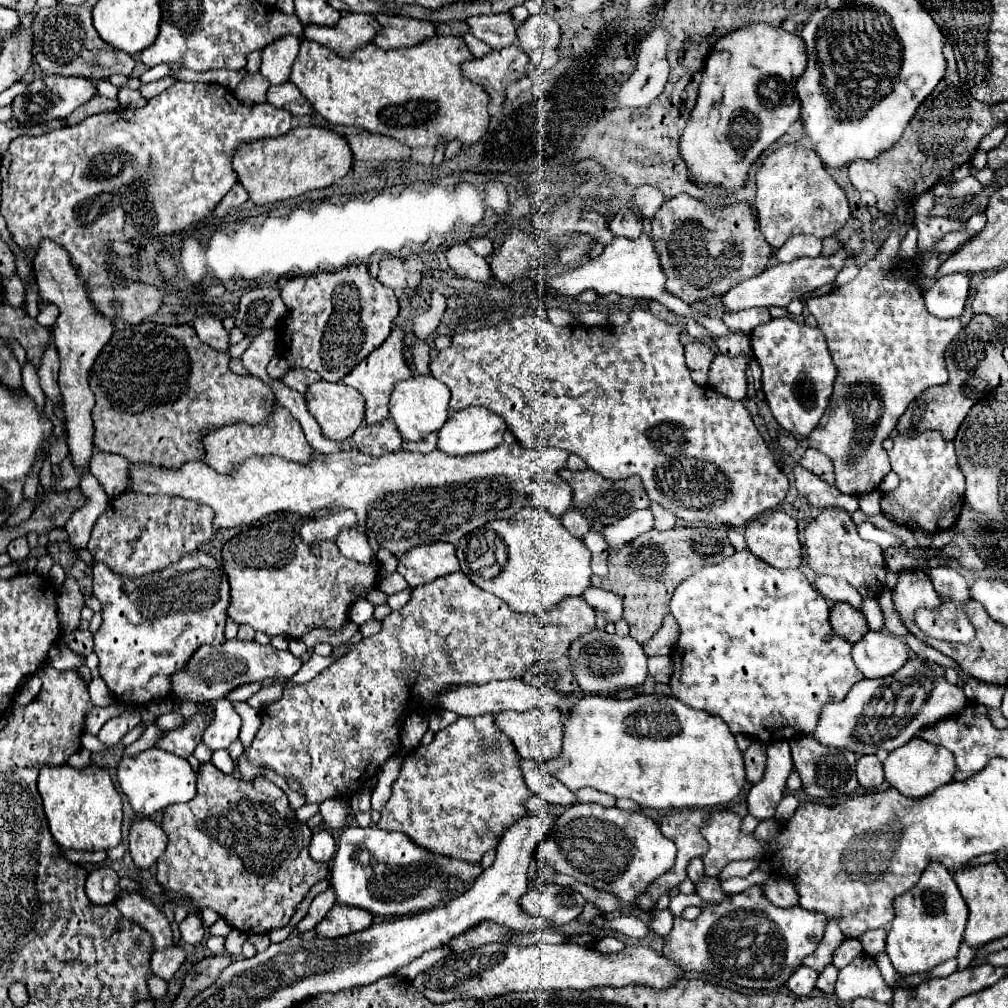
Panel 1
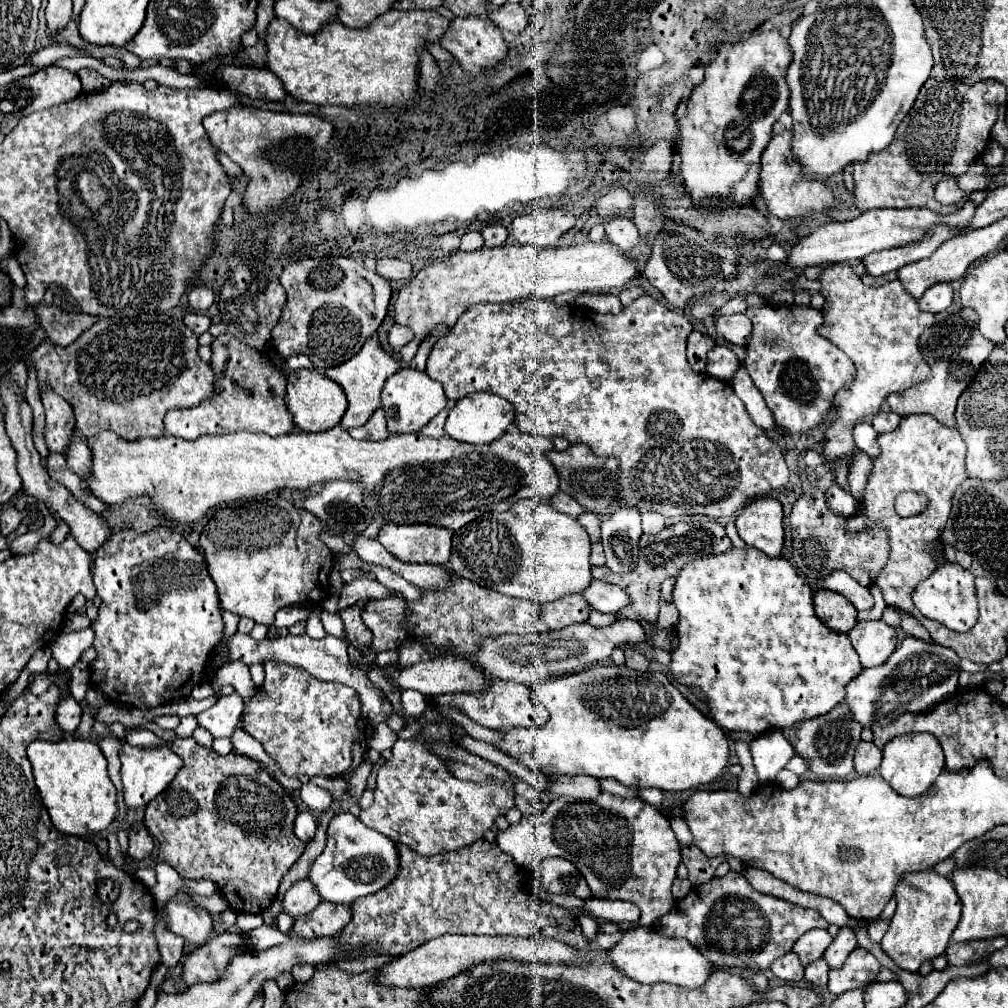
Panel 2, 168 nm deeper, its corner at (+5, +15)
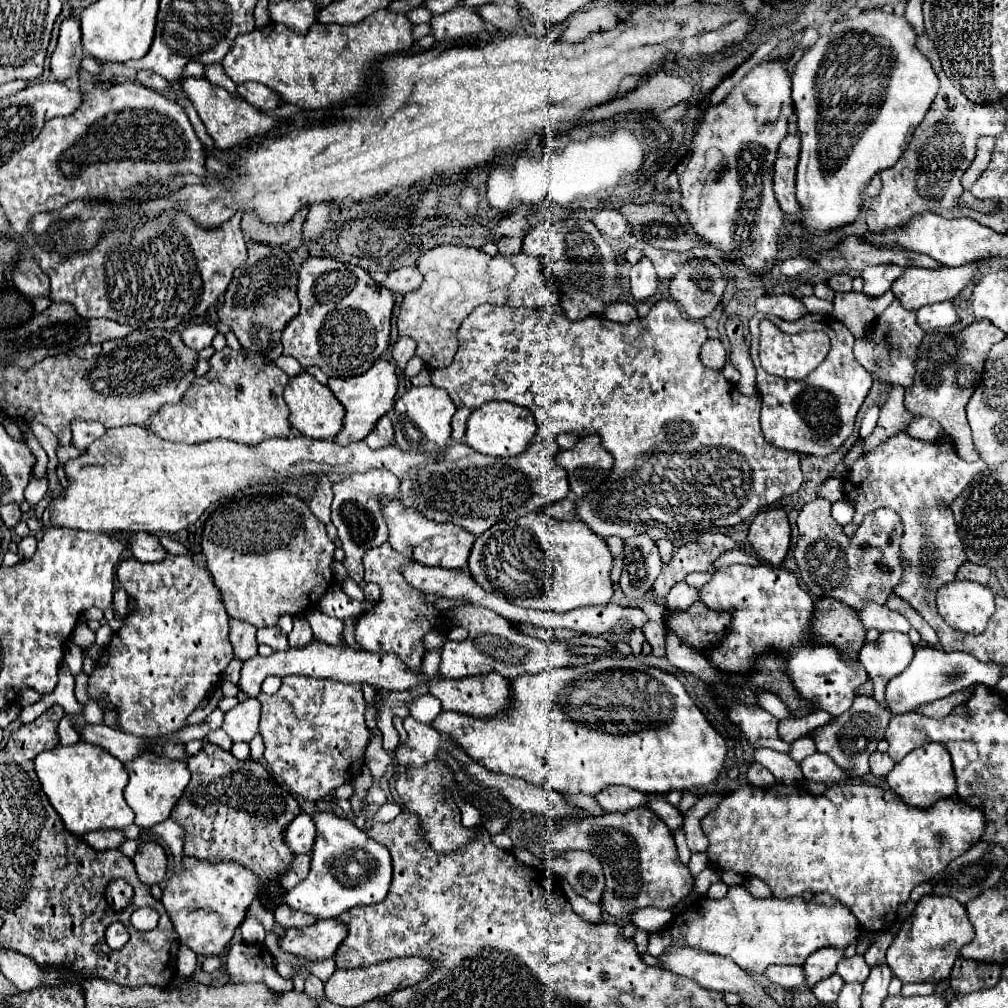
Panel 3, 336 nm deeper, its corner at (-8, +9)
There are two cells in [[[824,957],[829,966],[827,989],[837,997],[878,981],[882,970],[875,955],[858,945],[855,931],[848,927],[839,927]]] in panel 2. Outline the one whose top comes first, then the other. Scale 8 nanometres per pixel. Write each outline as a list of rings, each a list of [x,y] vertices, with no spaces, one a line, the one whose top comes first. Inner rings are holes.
[[[839,927],[839,933],[831,941],[830,946],[824,952],[825,961],[829,969],[837,969],[843,966],[847,955],[858,945],[855,931],[848,927]]]
[[[857,945],[841,968],[829,969],[827,989],[837,997],[851,989],[861,989],[878,981],[880,970],[882,967],[875,955]]]

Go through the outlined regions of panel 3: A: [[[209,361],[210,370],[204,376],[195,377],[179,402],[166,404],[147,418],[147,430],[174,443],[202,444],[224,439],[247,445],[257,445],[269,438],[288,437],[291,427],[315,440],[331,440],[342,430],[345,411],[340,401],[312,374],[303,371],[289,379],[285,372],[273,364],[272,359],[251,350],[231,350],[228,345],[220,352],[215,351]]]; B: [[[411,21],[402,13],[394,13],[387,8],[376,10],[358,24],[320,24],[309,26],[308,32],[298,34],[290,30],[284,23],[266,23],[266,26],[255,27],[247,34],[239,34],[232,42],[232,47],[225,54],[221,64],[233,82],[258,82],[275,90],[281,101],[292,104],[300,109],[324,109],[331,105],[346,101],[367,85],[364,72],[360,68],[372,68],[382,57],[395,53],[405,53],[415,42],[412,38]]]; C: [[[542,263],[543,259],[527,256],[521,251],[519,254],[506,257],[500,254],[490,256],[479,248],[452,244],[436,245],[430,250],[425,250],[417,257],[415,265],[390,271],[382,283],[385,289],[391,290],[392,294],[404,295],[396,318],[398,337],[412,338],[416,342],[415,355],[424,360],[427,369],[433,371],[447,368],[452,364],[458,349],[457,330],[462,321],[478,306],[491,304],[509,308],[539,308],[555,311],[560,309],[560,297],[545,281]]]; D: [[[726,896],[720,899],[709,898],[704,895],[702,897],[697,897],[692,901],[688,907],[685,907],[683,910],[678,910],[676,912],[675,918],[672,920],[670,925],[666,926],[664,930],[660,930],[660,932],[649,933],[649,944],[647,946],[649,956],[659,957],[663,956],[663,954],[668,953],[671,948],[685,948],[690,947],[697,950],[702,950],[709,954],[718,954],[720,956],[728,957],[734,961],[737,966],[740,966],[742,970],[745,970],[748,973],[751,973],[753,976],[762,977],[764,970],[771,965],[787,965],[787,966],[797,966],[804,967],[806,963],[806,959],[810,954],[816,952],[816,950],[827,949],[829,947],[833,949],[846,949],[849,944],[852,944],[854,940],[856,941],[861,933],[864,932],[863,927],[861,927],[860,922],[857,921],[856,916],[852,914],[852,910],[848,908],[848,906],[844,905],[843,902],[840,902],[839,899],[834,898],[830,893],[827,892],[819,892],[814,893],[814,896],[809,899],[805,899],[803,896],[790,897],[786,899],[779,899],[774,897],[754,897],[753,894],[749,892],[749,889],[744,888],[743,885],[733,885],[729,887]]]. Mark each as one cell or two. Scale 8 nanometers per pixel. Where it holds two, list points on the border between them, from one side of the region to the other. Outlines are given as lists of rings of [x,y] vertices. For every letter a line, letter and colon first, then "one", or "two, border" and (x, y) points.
A: two, border (289, 379), (283, 388), (282, 397), (287, 406), (287, 420), (291, 426)
B: one
C: two, border (416, 265), (421, 277), (420, 283), (415, 289), (404, 295)
D: one

